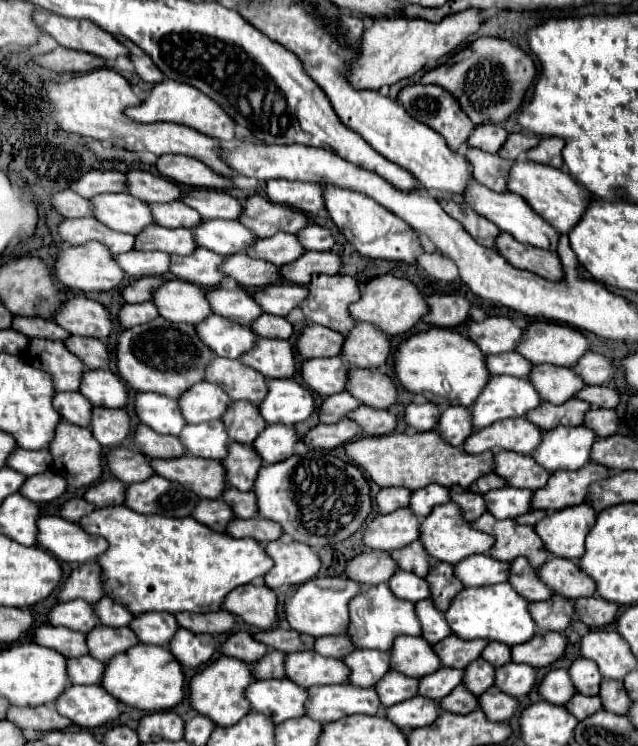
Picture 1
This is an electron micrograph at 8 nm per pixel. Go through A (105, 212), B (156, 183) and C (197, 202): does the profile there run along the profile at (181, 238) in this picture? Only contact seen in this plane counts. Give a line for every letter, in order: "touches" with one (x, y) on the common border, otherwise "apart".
A: touches (143, 228)
B: apart
C: apart

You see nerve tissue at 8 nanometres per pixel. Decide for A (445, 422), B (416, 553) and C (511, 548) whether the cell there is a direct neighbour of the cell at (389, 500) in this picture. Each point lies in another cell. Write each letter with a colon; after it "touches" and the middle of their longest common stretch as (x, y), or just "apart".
A: apart
B: apart
C: apart

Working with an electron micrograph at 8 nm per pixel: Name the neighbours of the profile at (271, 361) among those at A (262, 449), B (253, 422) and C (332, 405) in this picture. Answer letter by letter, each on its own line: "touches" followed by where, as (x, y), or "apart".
A: apart
B: apart
C: apart

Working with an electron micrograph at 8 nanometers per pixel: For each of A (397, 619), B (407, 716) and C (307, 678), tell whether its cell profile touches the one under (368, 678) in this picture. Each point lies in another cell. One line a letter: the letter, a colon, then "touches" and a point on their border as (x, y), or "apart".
A: touches (373, 649)
B: apart
C: touches (347, 668)

